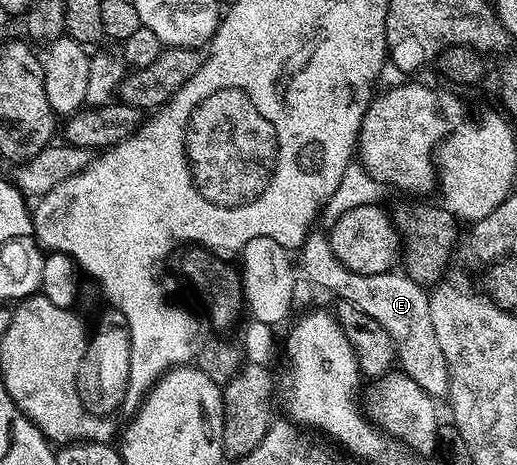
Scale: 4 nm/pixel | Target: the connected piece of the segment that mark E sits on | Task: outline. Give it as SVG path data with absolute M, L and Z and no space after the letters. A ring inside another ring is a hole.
M311 232L299 255L306 274L319 286L337 294L359 313L377 320L390 334L396 348L397 362L404 374L415 380L434 398L443 398L449 390L449 367L432 325L430 300L424 285L417 284L403 272L390 270L383 274L359 274L339 262L331 250L328 235Z

